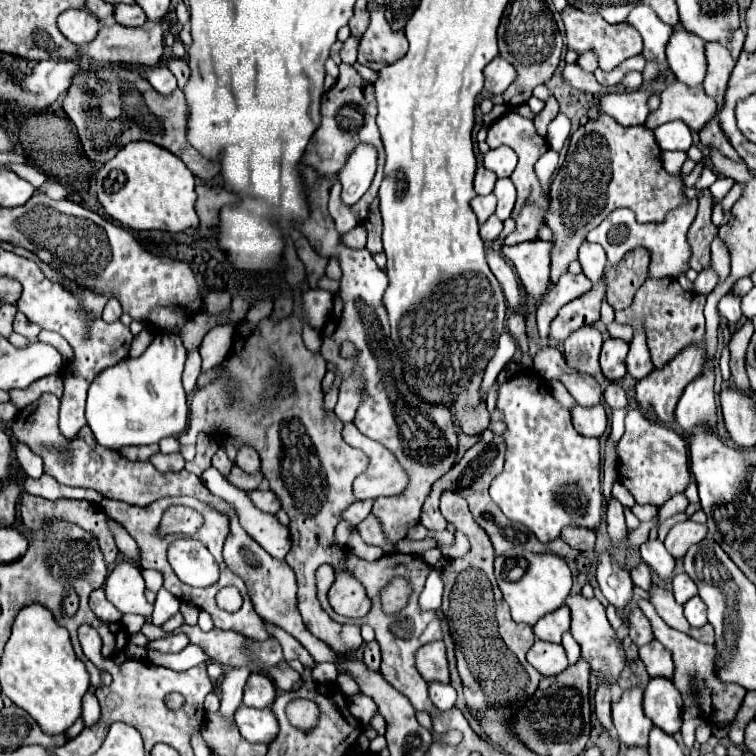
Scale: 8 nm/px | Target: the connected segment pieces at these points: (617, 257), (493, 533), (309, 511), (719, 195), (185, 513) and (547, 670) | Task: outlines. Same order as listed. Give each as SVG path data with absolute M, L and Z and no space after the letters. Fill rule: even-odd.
M690 200L690 204L678 206L674 212L670 212L666 216L666 222L662 222L662 224L640 224L640 222L636 222L634 212L630 212L628 208L618 208L612 214L608 214L608 218L600 226L590 230L586 240L598 242L606 250L610 264L618 264L622 260L622 256L636 246L648 248L650 256L652 256L650 278L664 278L664 276L676 278L678 274L684 274L688 270L686 262L690 258L690 246L686 242L686 232L696 218L696 208L698 208L698 200Z
M494 434L492 442L484 442L484 440L482 440L482 442L474 444L474 446L452 466L452 470L450 470L448 474L444 474L440 480L434 482L432 492L430 492L430 496L428 496L426 502L424 502L422 520L420 520L420 522L422 522L428 530L436 530L436 512L438 512L440 494L442 494L444 490L452 490L452 492L460 494L460 496L468 502L474 520L488 532L488 536L490 536L490 540L492 540L492 544L494 544L496 554L502 554L502 552L506 552L506 550L510 550L510 548L514 548L514 546L522 546L522 548L526 548L526 550L530 550L530 552L548 552L550 546L552 546L552 552L554 552L554 554L558 554L558 556L562 556L562 558L566 558L566 560L574 560L578 552L572 550L562 538L556 538L556 540L552 540L550 544L538 542L538 538L536 538L524 524L514 524L512 520L508 520L508 518L502 514L502 510L492 502L492 498L490 498L490 494L488 494L488 486L490 486L490 482L494 480L494 476L498 476L498 472L502 472L504 458L506 458L506 444L504 444L504 436L502 436L502 434Z
M288 316L280 322L262 320L258 324L238 324L230 354L220 366L222 374L194 392L190 404L190 426L178 440L181 445L195 445L200 432L210 432L212 424L218 424L228 428L230 434L244 440L260 454L262 474L268 480L270 490L278 494L282 510L290 516L288 530L292 548L286 556L286 564L296 574L298 610L302 620L306 628L336 654L350 656L362 646L360 628L356 624L338 624L320 608L314 592L314 572L325 563L336 570L336 582L328 592L328 602L336 614L362 618L370 612L372 604L362 582L346 568L348 548L334 540L334 528L342 520L342 512L356 502L352 482L368 468L368 458L362 450L354 450L342 440L342 422L322 406L324 394L320 384L326 374L326 360L304 346L300 320ZM278 362L284 362L284 366L288 364L288 370L294 376L294 388L274 402L260 404L258 394L264 388L262 384L266 384L270 370L278 366ZM228 384L236 384L244 396L234 408L228 408L226 400L222 400ZM254 404L258 404L258 408L254 408Z
M718 178L710 187L709 190L712 196L715 198L713 204L718 203L726 194L729 192L730 188L735 184L732 178Z
M172 506L162 516L158 536L168 536L168 534L192 536L194 532L198 532L200 526L202 526L202 514L186 506Z
M536 640L534 646L530 648L528 662L544 676L560 674L568 666L566 652L560 644L550 644L550 642L542 642L542 640Z

